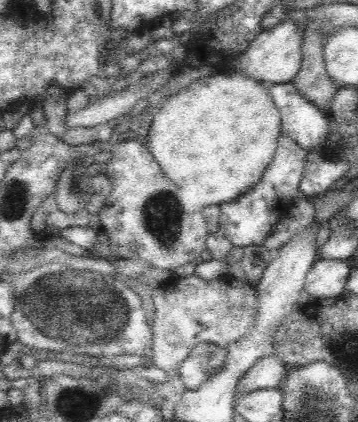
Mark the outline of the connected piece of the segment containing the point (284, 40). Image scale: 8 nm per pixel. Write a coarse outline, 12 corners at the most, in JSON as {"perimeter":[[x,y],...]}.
{"perimeter":[[291,19],[262,30],[232,70],[262,84],[293,80],[303,28]]}

